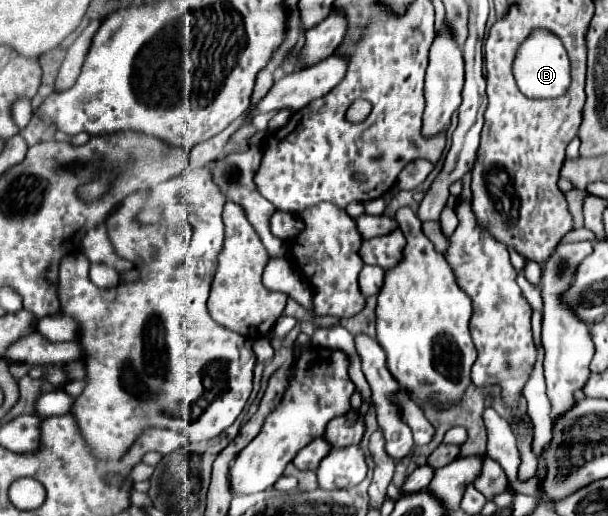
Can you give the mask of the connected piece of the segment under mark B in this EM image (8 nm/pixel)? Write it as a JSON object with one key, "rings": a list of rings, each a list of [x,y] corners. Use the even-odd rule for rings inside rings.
{"rings":[[[534,30],[518,50],[518,56],[514,60],[514,76],[516,76],[518,88],[528,98],[540,100],[540,98],[562,96],[562,92],[568,90],[568,84],[570,84],[570,60],[562,42],[548,30]]]}

